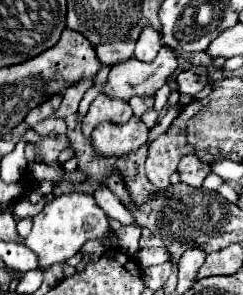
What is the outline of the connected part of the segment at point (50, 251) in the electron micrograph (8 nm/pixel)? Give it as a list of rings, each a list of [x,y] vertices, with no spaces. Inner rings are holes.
[[[73,193],[73,195],[55,197],[51,203],[47,203],[43,207],[43,211],[33,217],[33,229],[31,229],[31,233],[27,235],[27,239],[23,243],[25,243],[25,247],[29,247],[37,255],[37,259],[39,259],[37,267],[41,271],[45,271],[55,263],[65,263],[87,241],[103,239],[103,237],[109,237],[113,247],[117,247],[117,237],[109,233],[107,215],[97,205],[97,201],[91,195]]]

